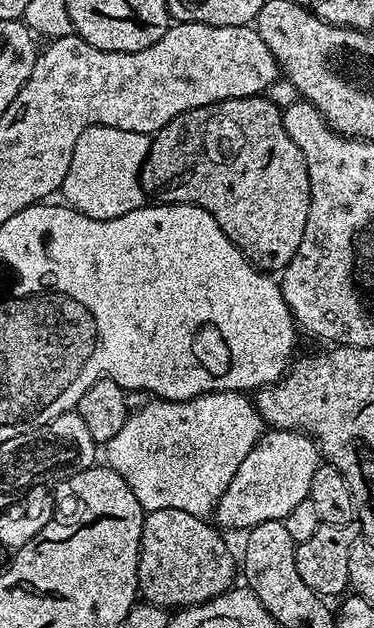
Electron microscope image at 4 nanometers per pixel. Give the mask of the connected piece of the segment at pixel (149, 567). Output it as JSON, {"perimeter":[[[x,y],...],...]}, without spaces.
{"perimeter":[[[162,508],[162,510],[154,510],[152,512],[146,512],[143,515],[141,526],[141,552],[140,558],[137,562],[137,580],[139,595],[150,604],[155,606],[163,606],[165,608],[183,608],[194,607],[195,604],[202,604],[204,601],[211,600],[212,597],[216,597],[221,593],[229,591],[235,583],[234,574],[238,572],[238,564],[234,555],[234,558],[221,534],[223,533],[215,526],[210,526],[209,521],[206,521],[203,517],[192,515],[184,510],[176,510],[172,508]]]}

